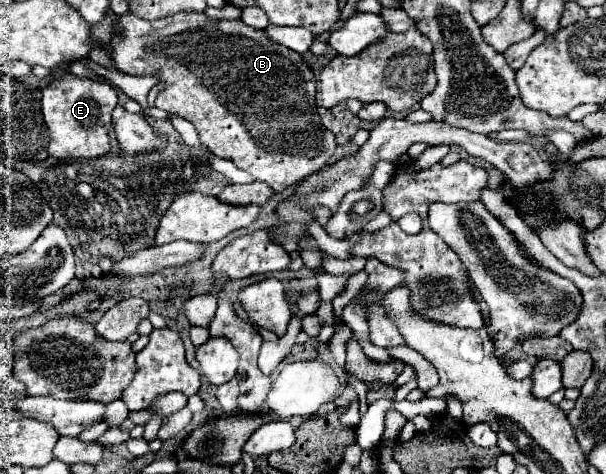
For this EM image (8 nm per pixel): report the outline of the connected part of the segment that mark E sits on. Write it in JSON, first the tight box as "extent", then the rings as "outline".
{"extent":[42,74,118,158],"outline":[[[66,74],[42,90],[42,114],[50,128],[50,156],[66,158],[98,158],[110,152],[112,110],[118,104],[118,92],[112,84],[98,78],[78,78]]]}

